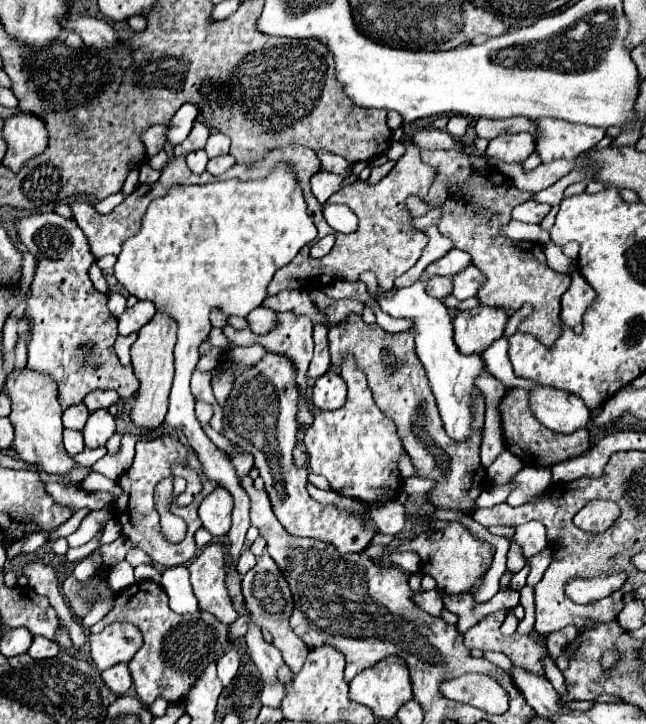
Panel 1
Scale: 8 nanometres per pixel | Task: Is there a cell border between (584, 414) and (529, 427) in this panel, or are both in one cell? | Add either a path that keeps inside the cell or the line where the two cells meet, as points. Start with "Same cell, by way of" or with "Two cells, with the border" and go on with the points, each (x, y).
Two cells, with the border (530, 390), (530, 409), (533, 410), (534, 417), (537, 417), (537, 420), (542, 425), (561, 434), (572, 434), (577, 432), (577, 430), (588, 429)

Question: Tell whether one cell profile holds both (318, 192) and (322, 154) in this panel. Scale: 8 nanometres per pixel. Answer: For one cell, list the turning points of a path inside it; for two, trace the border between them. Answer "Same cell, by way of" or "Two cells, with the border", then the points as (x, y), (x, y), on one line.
Two cells, with the border (321, 171), (332, 172), (333, 174), (342, 176), (345, 180), (348, 181)

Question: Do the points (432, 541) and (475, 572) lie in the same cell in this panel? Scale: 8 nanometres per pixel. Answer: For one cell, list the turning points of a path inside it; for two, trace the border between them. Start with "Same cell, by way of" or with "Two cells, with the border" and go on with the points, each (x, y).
Same cell, by way of (452, 558)

